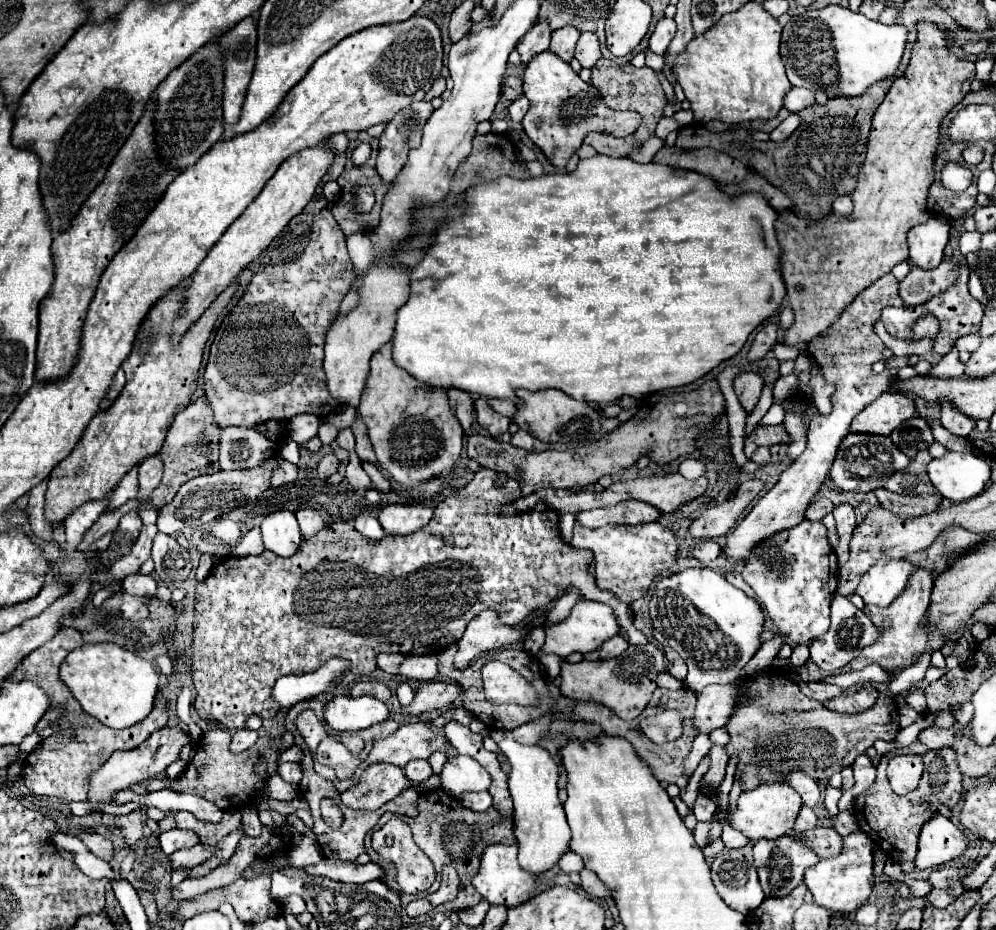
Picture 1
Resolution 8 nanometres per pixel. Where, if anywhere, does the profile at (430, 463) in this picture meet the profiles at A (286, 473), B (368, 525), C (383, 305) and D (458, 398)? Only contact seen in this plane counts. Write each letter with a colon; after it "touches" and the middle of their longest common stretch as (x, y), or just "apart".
A: apart
B: apart
C: touches (368, 373)
D: touches (454, 412)

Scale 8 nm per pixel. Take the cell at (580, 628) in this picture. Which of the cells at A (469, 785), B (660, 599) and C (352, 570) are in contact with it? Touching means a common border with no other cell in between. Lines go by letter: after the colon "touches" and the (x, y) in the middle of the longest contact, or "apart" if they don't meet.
A: apart
B: apart
C: touches (608, 605)

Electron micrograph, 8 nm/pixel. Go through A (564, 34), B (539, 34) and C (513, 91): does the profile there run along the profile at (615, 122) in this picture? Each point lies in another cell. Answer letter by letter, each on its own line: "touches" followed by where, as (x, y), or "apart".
A: touches (558, 56)
B: touches (536, 54)
C: touches (522, 87)

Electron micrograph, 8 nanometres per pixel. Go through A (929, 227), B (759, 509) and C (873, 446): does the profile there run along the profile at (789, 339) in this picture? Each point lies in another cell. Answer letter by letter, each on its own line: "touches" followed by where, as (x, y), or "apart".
A: touches (910, 230)
B: touches (845, 309)
C: apart

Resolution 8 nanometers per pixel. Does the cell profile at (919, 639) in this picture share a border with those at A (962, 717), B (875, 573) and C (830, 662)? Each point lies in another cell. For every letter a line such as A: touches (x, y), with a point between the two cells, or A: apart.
A: apart
B: touches (897, 597)
C: touches (871, 643)

